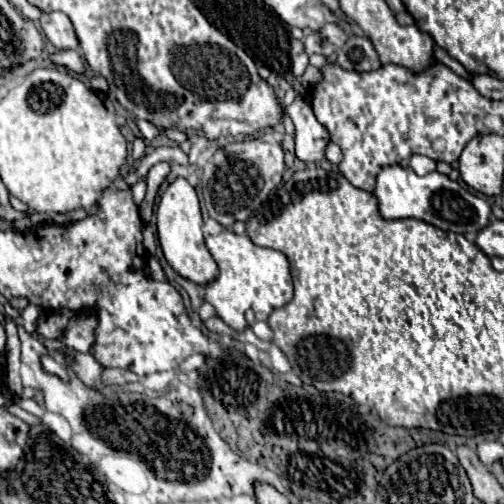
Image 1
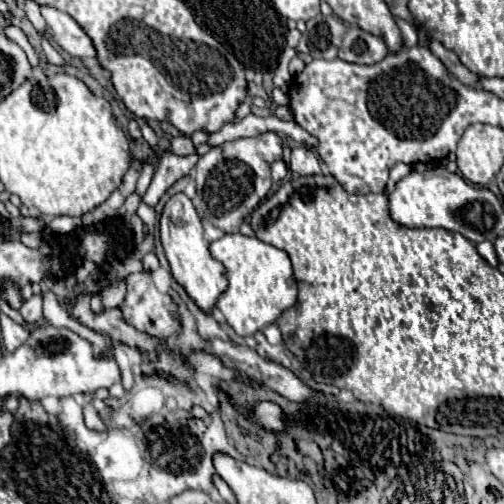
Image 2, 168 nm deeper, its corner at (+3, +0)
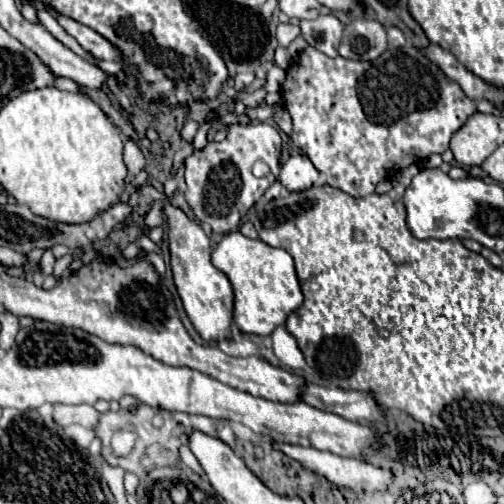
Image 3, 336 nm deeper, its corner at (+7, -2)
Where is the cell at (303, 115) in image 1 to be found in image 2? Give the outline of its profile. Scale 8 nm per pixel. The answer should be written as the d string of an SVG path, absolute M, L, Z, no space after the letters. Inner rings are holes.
M299 146L299 148L293 150L289 170L293 174L299 174L299 176L309 176L309 174L319 174L321 172L315 152L311 148L305 148L305 146Z

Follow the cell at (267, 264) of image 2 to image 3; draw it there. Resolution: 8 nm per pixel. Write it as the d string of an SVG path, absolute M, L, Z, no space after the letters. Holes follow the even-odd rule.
M231 232L225 234L215 246L211 262L225 272L233 286L233 322L243 334L267 336L277 326L285 324L285 318L303 304L293 258L283 248L273 248L261 240L251 240L241 232Z

